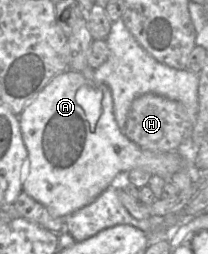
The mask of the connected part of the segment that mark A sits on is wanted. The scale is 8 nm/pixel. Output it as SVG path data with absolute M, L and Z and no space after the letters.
M66 70L52 78L25 106L18 118L30 161L29 174L22 184L22 191L44 205L52 217L66 217L90 204L111 185L119 173L142 169L170 181L184 166L177 151L153 152L129 140L115 120L109 87L94 82L81 72Z

